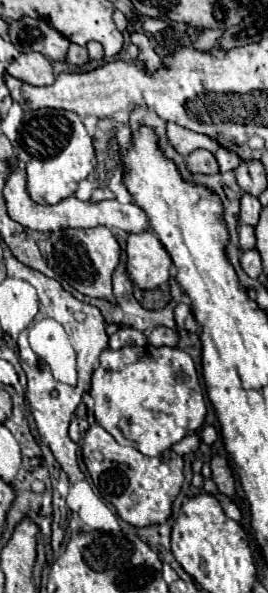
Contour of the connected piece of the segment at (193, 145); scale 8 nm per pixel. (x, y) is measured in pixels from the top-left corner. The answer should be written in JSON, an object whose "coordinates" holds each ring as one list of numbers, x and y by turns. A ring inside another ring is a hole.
{"coordinates":[[167,123,167,139,173,145,173,149,183,157,187,157,191,151,201,149,201,147,207,149,207,151,219,149,219,143,215,143,215,139,201,135,201,133,193,133,193,131,183,129,175,123]]}

